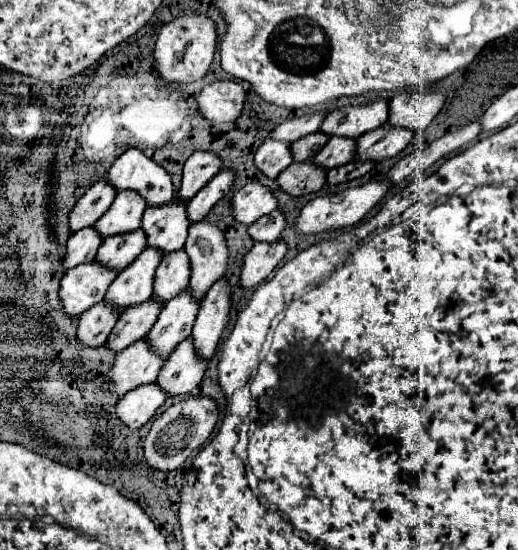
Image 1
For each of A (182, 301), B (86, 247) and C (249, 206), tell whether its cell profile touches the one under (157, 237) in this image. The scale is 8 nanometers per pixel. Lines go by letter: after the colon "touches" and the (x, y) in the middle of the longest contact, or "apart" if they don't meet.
A: apart
B: apart
C: apart

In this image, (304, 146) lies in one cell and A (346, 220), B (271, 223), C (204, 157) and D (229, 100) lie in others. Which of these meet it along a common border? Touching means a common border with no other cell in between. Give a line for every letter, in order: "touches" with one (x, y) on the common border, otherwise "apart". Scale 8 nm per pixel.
A: apart
B: apart
C: apart
D: apart

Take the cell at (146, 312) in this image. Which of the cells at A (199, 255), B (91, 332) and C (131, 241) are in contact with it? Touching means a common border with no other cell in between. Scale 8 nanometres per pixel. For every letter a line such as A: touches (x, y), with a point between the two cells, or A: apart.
A: apart
B: touches (113, 327)
C: apart

